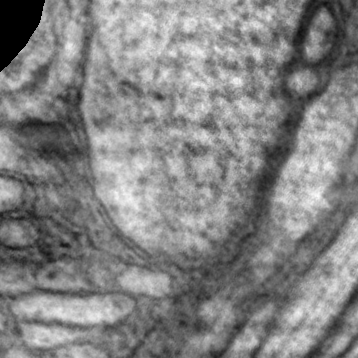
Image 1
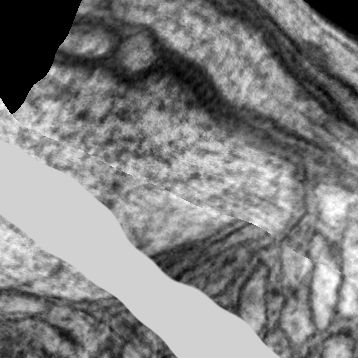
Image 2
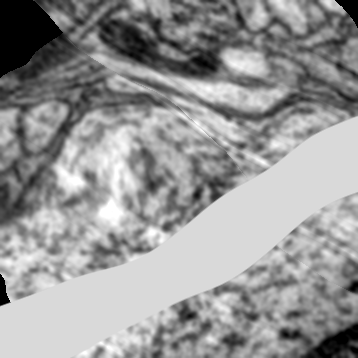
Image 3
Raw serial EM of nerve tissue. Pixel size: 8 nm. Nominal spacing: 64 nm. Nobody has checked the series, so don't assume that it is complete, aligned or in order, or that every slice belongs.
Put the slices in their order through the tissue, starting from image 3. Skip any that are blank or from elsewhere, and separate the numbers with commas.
3, 1, 2

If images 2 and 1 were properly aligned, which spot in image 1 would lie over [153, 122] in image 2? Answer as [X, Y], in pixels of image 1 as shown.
[244, 108]

